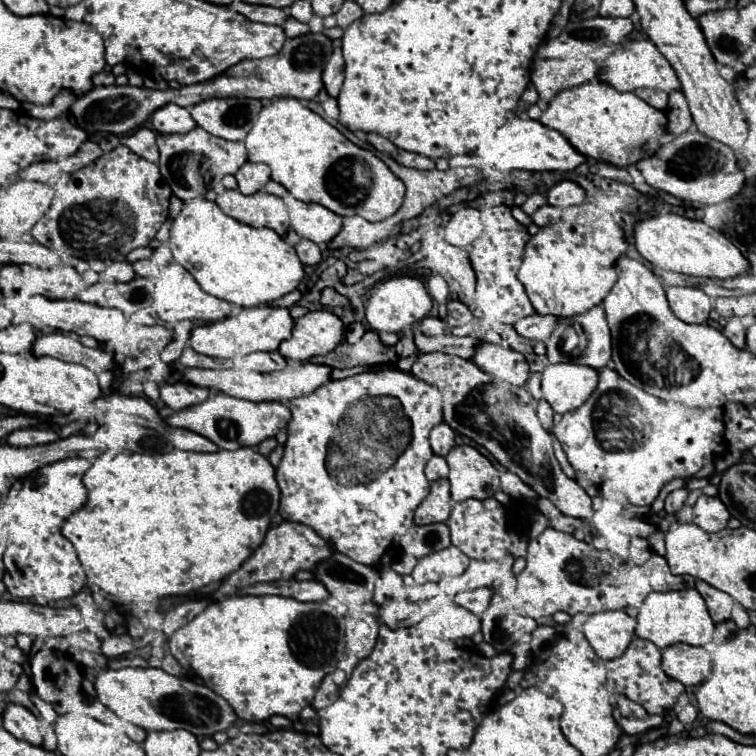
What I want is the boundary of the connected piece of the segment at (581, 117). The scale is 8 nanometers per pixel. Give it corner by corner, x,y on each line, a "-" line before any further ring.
589,81
589,83
577,85
575,89
563,89
561,93
557,93
553,97
553,101
549,101
549,105
543,111
539,121
543,125
559,131
585,157
597,159
597,161
607,161
615,167
627,167
647,155
653,155
659,149
659,139
665,135
665,129
667,129
665,111
659,111
659,109
647,105
635,93
619,93
617,89
613,89
611,85
601,83
601,81

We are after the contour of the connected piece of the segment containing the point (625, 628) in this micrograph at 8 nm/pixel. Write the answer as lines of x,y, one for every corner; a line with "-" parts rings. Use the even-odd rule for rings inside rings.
601,611
589,615
583,623
583,633
601,659
615,659
623,655
631,643
635,623
637,621
625,611

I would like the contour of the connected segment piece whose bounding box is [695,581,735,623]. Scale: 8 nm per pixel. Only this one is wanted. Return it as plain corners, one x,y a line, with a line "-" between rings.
697,581
695,589
703,595
703,599
707,603
707,609
709,609
709,615
711,615
711,619
715,623
721,623
721,621
729,619
731,609
735,607
735,601
733,601
731,595
727,595
727,593
719,591
719,589
711,587
711,585
707,585
705,581

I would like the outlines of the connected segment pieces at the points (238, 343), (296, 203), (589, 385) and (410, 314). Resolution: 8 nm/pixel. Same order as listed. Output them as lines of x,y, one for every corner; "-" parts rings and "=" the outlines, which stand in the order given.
259,305
259,307
241,309
237,315
229,315
223,321
217,321
213,325
195,327
191,333
189,345
191,349
207,357
235,359
235,357
243,357
255,351
277,351
279,343
291,337
291,329
293,329
293,319
287,307
=
291,195
285,197
283,201
289,209
293,231
303,239
311,239
315,243
327,243
343,227
343,219
319,203
303,203
=
555,363
547,365
543,377
543,399
553,407
555,413
567,413
587,401
597,387
597,371
587,365
=
393,277
393,279
387,279
375,287
375,291
371,293
371,297
367,301
365,319
367,319
369,327
375,331
401,333
409,325
413,325
415,321
421,321
423,317
427,317
427,313
431,311
431,305
433,305
433,301
431,301
425,285
419,279
415,279
415,277

